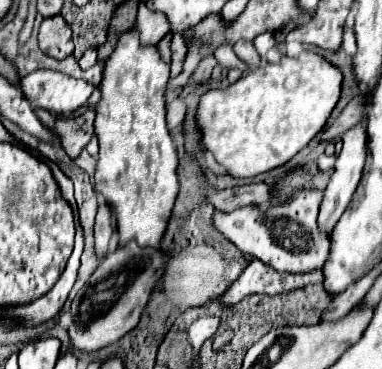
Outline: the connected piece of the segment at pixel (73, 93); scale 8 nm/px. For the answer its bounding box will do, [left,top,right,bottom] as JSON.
[21,69,94,115]

